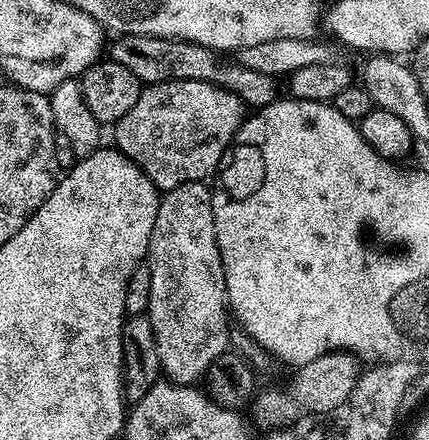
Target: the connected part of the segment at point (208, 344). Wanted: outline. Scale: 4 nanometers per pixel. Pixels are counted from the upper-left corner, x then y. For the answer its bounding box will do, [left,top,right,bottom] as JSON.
[147,181,231,385]

